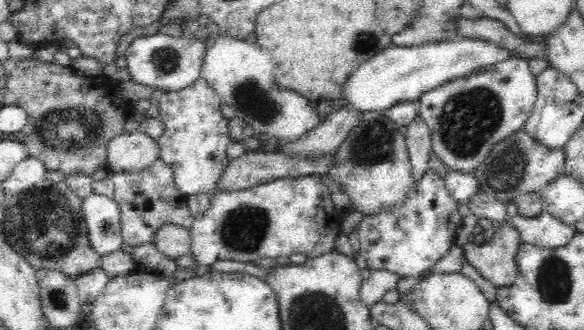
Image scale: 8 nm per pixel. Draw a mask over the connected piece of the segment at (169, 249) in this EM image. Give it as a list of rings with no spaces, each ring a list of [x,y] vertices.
[[[166,224],[153,235],[152,243],[161,254],[176,260],[189,253],[192,243],[189,226]]]

